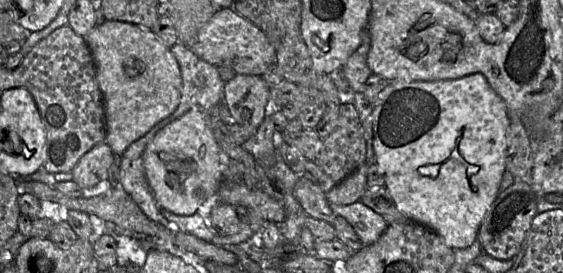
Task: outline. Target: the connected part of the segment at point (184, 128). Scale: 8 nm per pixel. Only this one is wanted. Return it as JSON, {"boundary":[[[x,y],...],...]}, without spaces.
{"boundary":[[[190,109],[156,133],[143,154],[147,182],[159,206],[180,216],[199,214],[210,225],[210,216],[219,202],[218,189],[222,184],[220,149],[209,125],[209,116],[201,109]]]}

